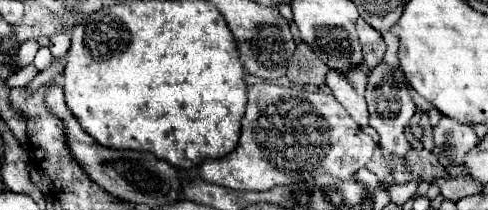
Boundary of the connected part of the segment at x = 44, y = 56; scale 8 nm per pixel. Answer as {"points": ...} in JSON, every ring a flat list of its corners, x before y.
{"points":[[39,47,37,55,35,55,35,61,33,61,33,65,35,65,37,69,45,69,45,67,47,67,51,61,53,61,53,55,51,55,49,47]]}

